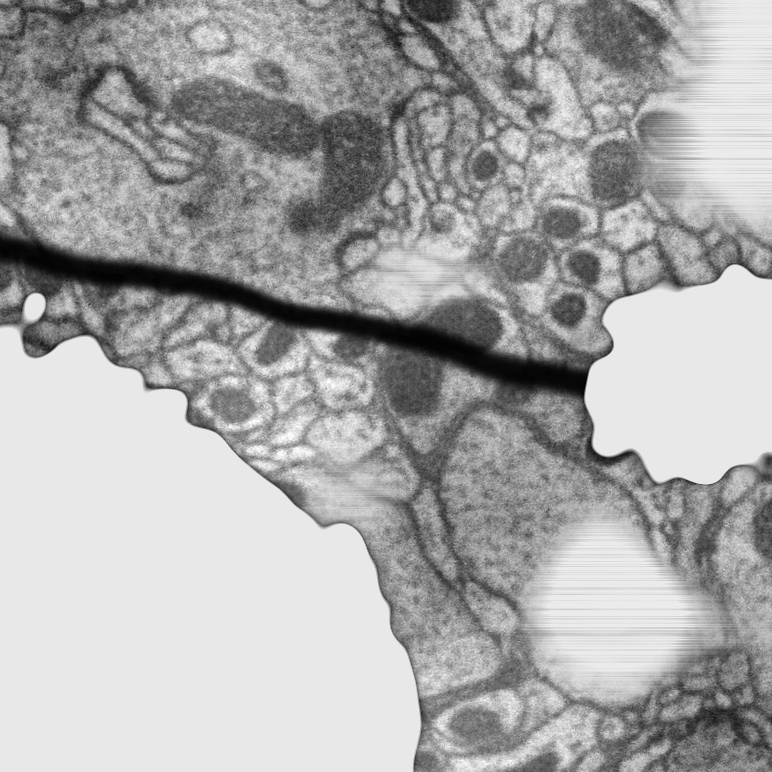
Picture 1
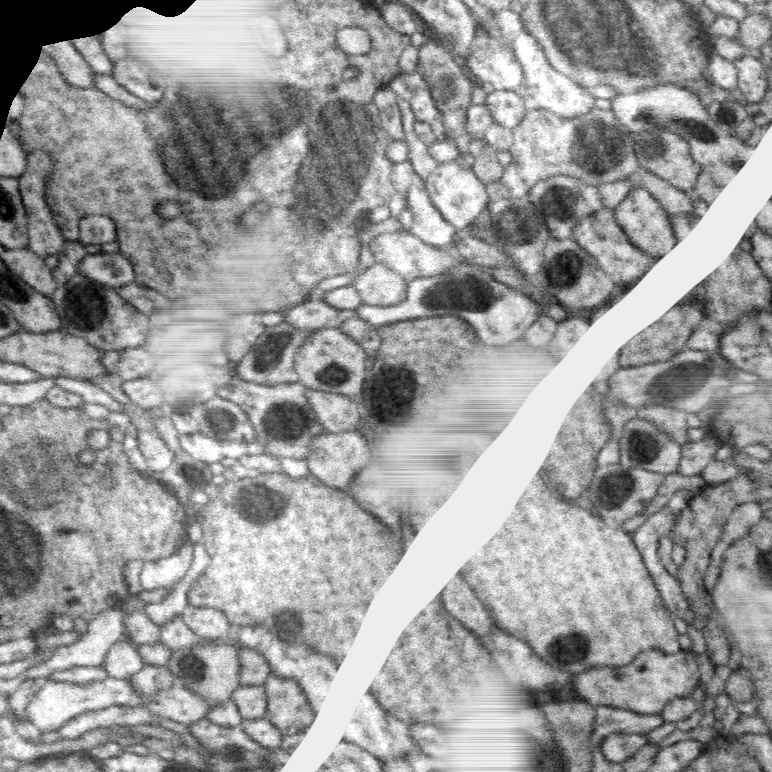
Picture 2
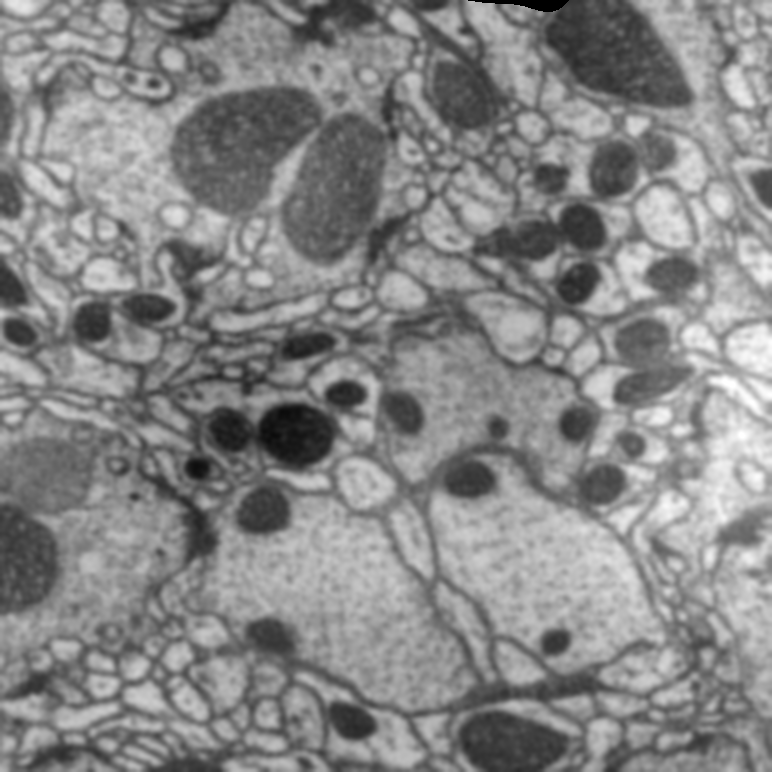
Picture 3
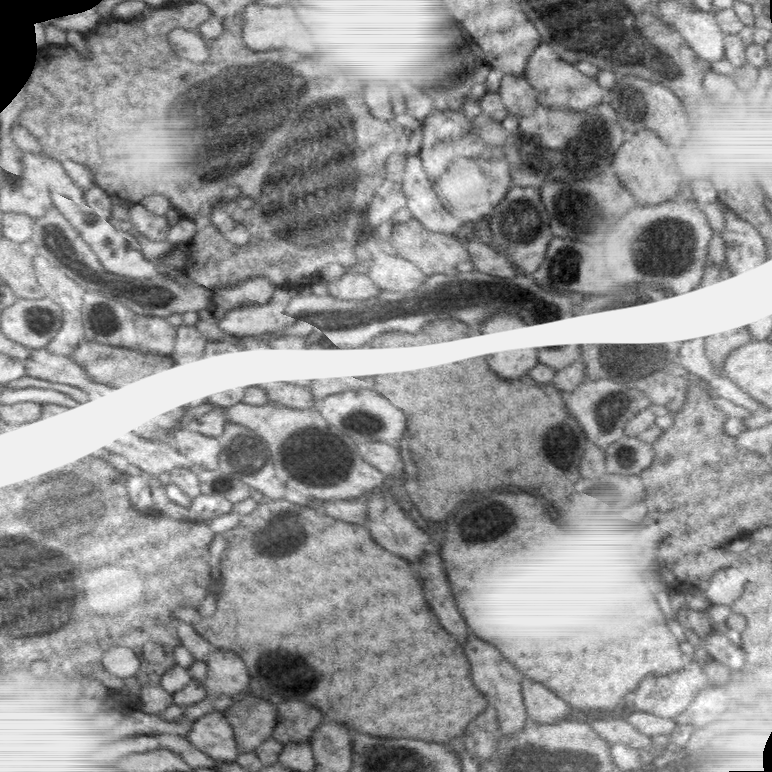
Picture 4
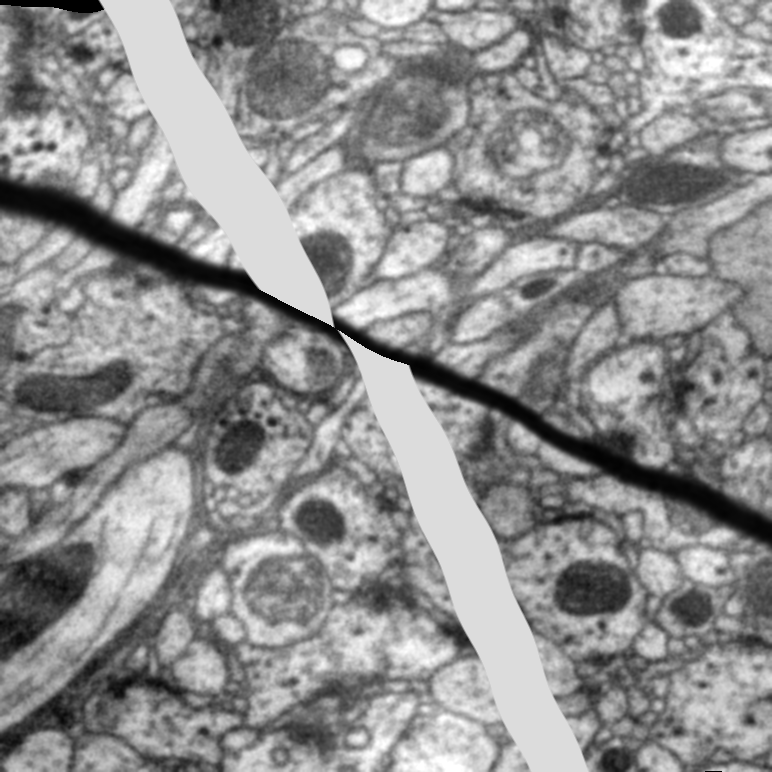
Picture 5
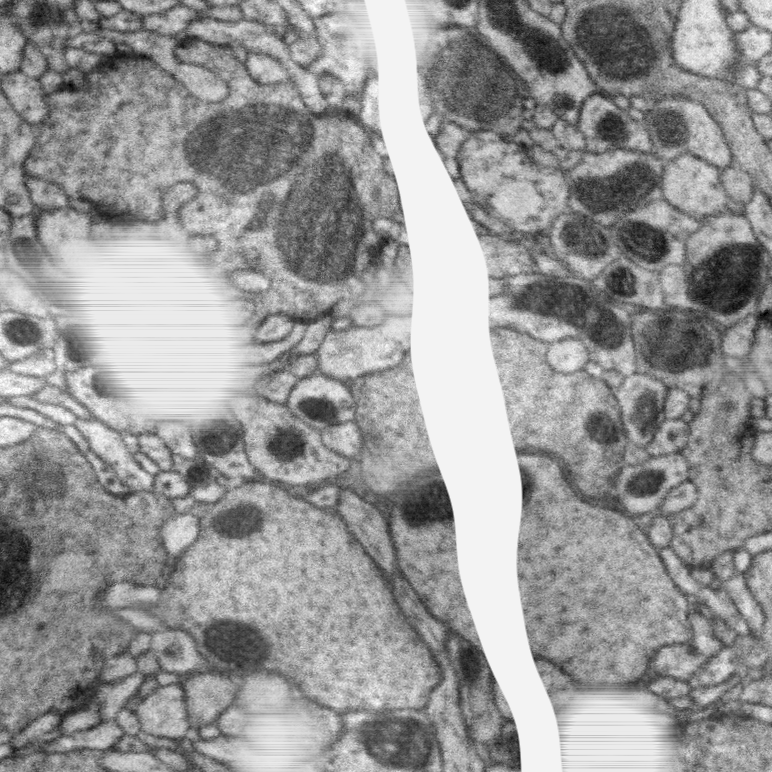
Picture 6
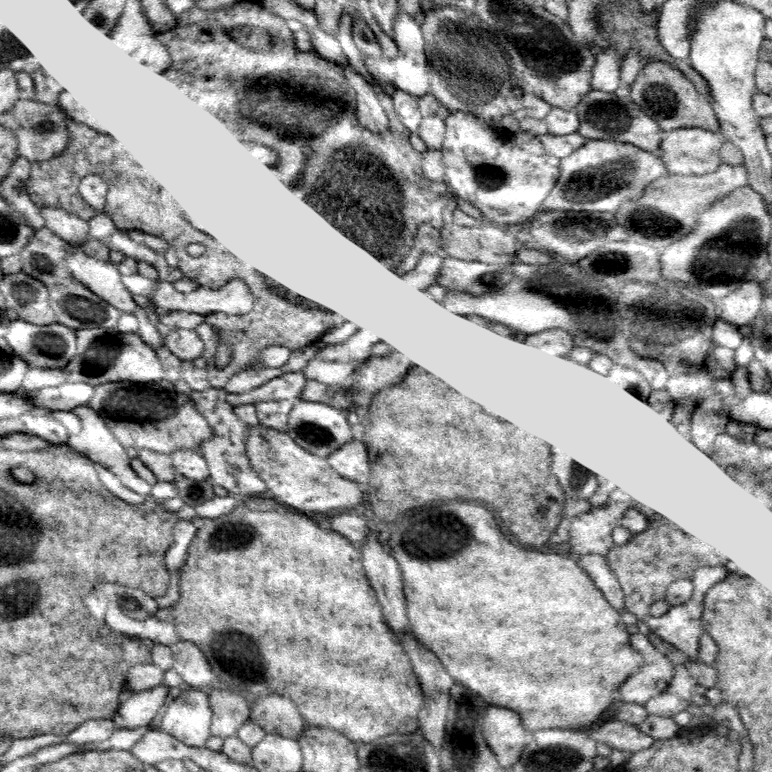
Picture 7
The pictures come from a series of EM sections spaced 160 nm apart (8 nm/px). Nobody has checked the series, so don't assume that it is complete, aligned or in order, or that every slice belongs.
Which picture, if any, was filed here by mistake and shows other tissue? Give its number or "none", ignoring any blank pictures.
5

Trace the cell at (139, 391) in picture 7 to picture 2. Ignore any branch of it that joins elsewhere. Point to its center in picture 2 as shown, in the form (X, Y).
(54, 354)

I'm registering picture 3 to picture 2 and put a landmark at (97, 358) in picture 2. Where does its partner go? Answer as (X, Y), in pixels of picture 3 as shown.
(107, 366)

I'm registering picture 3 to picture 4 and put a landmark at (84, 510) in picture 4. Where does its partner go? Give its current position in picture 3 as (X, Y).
(65, 480)

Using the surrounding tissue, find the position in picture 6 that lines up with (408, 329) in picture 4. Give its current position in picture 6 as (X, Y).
(395, 352)

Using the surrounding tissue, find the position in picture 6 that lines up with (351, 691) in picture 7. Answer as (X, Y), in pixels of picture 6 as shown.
(355, 668)

